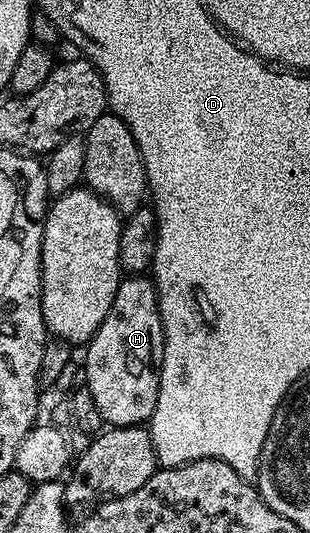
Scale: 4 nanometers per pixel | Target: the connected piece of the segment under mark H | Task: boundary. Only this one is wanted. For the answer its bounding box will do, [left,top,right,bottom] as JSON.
[84,277,162,427]

